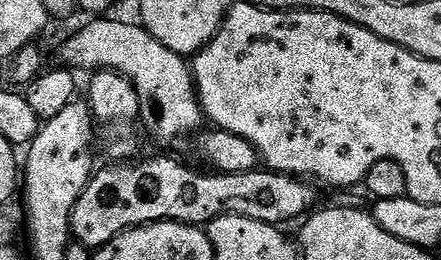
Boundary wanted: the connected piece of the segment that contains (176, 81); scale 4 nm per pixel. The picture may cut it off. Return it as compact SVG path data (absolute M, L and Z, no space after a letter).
M92 18L81 32L76 32L60 48L61 65L72 70L103 70L105 72L119 72L126 77L138 90L140 99L139 123L152 136L160 140L180 140L191 132L199 133L205 127L206 117L204 109L200 107L200 97L196 95L196 82L192 78L189 61L179 56L174 50L162 46L158 38L154 38L139 23L127 24L124 20L104 20L108 18Z

